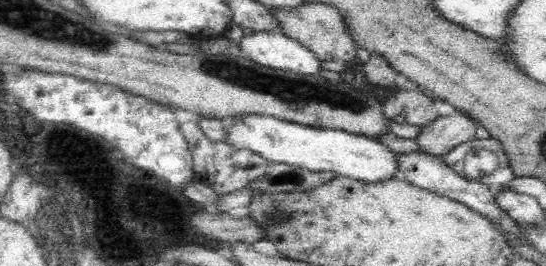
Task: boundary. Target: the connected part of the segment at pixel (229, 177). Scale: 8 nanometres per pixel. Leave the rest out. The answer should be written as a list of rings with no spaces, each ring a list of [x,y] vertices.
[[[194,120],[183,122],[179,126],[188,144],[188,150],[192,154],[193,170],[197,183],[204,184],[212,188],[220,195],[231,194],[236,190],[245,188],[249,182],[265,173],[271,162],[259,156],[248,148],[239,148],[225,141],[211,140],[199,127],[199,123]]]

